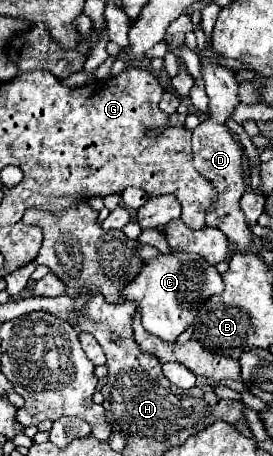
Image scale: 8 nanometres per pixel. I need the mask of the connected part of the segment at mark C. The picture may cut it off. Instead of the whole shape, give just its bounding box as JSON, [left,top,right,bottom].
[123,252,221,342]

